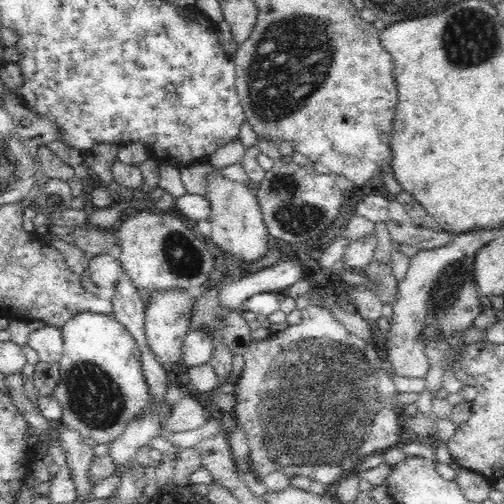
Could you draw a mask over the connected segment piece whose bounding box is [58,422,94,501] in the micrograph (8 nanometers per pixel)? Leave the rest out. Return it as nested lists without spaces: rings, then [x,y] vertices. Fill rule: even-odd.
[[[62,422],[58,437],[60,437],[61,447],[65,450],[66,463],[72,471],[72,479],[74,479],[76,487],[76,500],[89,501],[87,494],[94,486],[88,476],[90,463],[94,458],[93,448],[84,442],[84,438],[76,430],[71,430]]]

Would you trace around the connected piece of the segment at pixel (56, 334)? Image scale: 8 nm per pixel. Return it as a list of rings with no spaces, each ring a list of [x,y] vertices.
[[[44,325],[28,335],[28,346],[36,350],[39,360],[48,363],[58,363],[63,355],[63,336],[61,329]]]

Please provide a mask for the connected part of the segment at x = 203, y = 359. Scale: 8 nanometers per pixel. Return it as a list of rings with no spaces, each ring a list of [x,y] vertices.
[[[200,326],[186,333],[181,358],[186,367],[200,366],[209,362],[215,347],[216,342],[207,333],[207,328]]]

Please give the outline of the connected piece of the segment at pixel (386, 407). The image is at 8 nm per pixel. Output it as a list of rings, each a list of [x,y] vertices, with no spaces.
[[[312,303],[306,305],[302,310],[303,315],[301,322],[297,325],[288,325],[284,330],[274,331],[265,341],[254,340],[250,348],[243,354],[245,363],[241,377],[235,382],[235,391],[233,395],[236,397],[236,406],[232,410],[232,415],[236,417],[236,425],[243,429],[247,435],[249,444],[249,463],[250,471],[256,478],[264,478],[266,472],[274,472],[280,470],[286,476],[293,477],[296,475],[304,475],[319,480],[320,483],[328,485],[338,482],[346,475],[354,474],[355,469],[365,456],[370,454],[379,454],[382,451],[393,446],[400,440],[400,436],[404,429],[400,426],[399,405],[396,399],[397,390],[390,374],[386,369],[382,368],[382,362],[385,361],[381,348],[374,343],[362,340],[354,336],[330,311],[330,305],[320,305]]]

